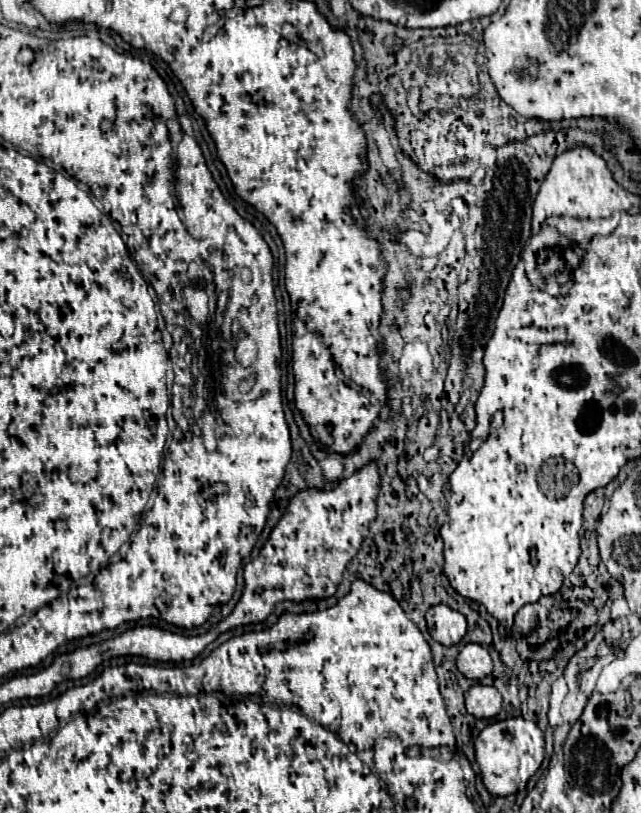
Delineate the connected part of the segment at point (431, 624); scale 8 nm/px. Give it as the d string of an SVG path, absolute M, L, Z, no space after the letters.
M434 605L426 613L428 633L444 647L460 643L466 633L466 619L462 613L452 611L448 605Z

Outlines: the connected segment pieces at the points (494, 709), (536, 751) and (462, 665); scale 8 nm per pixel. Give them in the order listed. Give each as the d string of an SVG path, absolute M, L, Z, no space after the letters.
M474 685L466 693L466 709L478 719L492 719L502 709L502 695L496 687Z
M510 717L504 721L494 721L484 727L484 731L474 741L476 761L482 771L484 787L492 795L512 795L526 789L528 779L540 769L544 759L544 733L534 721L522 717Z
M476 643L464 645L456 659L458 671L468 679L484 679L492 673L492 659L488 651Z

